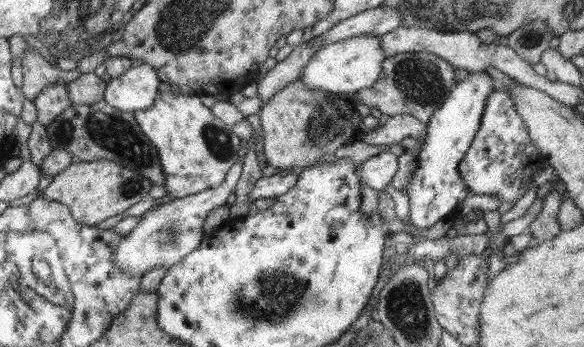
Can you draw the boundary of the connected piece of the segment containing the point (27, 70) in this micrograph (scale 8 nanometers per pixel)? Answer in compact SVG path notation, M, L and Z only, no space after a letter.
M33 47L26 49L21 57L22 74L24 74L21 91L26 100L33 101L44 88L54 84L69 84L81 75L76 70L63 71L58 67L53 67Z

